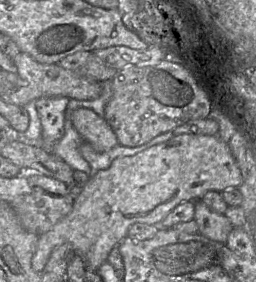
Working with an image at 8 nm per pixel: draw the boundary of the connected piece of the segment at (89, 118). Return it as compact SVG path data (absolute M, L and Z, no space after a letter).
M79 108L71 113L73 127L83 141L89 143L97 152L107 152L116 145L118 140L104 117L87 108Z

